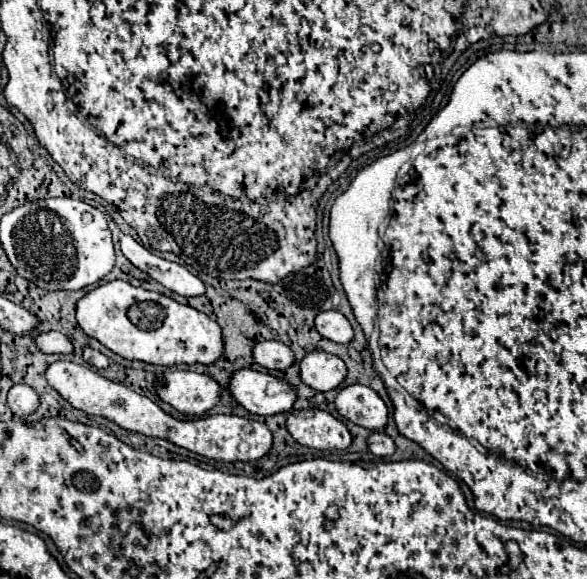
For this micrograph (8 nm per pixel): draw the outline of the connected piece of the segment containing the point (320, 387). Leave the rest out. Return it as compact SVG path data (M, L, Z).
M313 351L301 361L301 379L305 385L317 391L333 391L343 385L347 377L347 365L337 355L325 351Z

